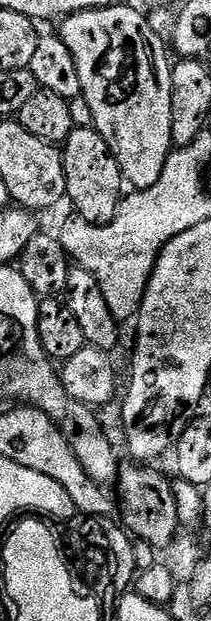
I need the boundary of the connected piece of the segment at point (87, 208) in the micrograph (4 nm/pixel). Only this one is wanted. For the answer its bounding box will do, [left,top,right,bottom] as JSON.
[63,127,125,224]

